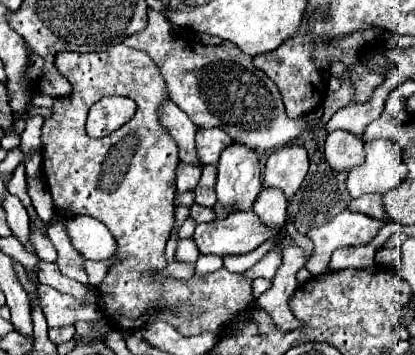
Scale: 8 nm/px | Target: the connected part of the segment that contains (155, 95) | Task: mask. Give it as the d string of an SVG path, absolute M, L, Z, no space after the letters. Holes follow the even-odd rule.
M116 44L116 46L108 48L106 52L94 52L94 54L60 52L60 54L56 56L56 68L58 68L58 72L62 72L62 76L72 84L72 94L64 96L64 98L58 98L58 100L54 102L54 106L52 106L52 116L44 118L42 136L40 136L40 140L42 140L42 174L44 174L44 178L46 178L48 186L50 186L52 200L54 200L54 208L56 208L60 214L64 214L64 216L68 216L68 212L70 212L72 216L76 216L76 214L88 214L88 216L100 220L102 224L108 226L108 230L112 232L112 236L114 236L114 240L116 240L116 244L118 244L116 262L108 268L108 274L106 274L104 282L96 288L98 294L100 294L100 298L98 298L98 302L96 302L96 304L98 304L98 310L104 314L104 318L108 320L108 324L110 324L114 330L122 330L122 332L126 332L126 330L140 330L140 328L144 328L146 324L164 320L164 322L168 322L170 326L174 326L182 336L196 336L196 334L202 334L202 332L216 332L216 334L218 334L236 314L240 314L240 310L250 308L250 306L256 302L256 298L254 298L254 292L252 292L252 280L248 280L248 278L242 276L242 274L232 274L232 272L228 272L226 268L220 268L220 270L216 270L216 272L212 272L212 274L204 274L204 276L192 276L190 280L178 280L178 278L172 278L172 276L162 276L162 270L164 270L164 266L166 266L164 248L166 248L166 240L168 240L168 236L170 236L170 232L172 232L172 228L174 228L174 198L176 198L174 170L176 170L176 166L178 166L178 148L176 148L176 142L168 136L168 132L164 132L164 128L160 126L160 120L158 120L158 108L160 108L162 100L168 98L168 96L166 96L166 88L164 88L164 80L162 80L162 76L160 76L160 70L156 70L156 64L152 64L152 58L144 56L144 52L134 50L134 48L128 48L128 46L124 46L124 44ZM104 96L124 96L126 98L132 98L132 100L138 104L138 110L136 110L134 118L132 118L128 124L124 124L124 126L118 128L116 132L108 134L106 138L90 138L90 136L84 132L86 114L88 114L90 106ZM178 302L184 302L190 310L188 310L186 314L180 314L180 312L178 312Z

